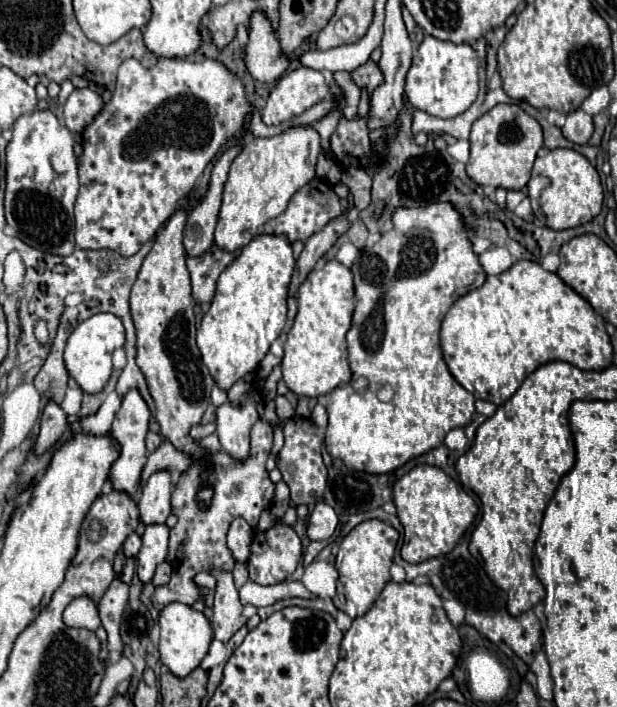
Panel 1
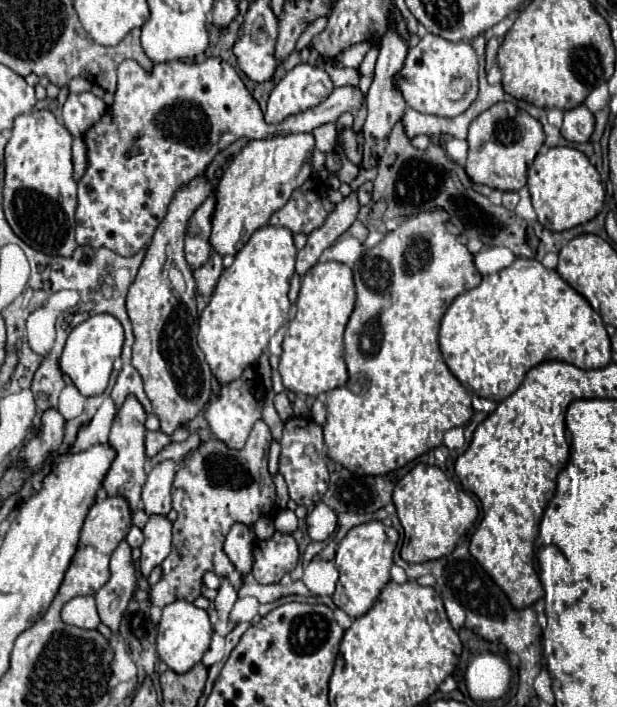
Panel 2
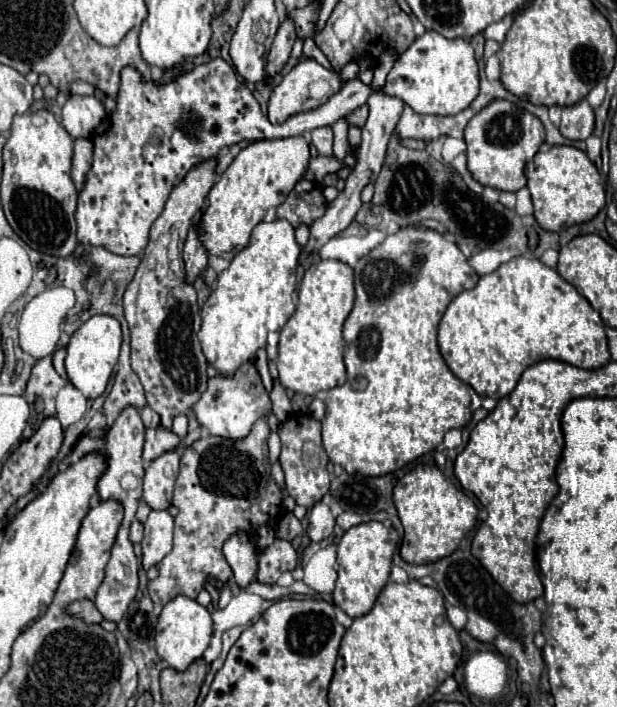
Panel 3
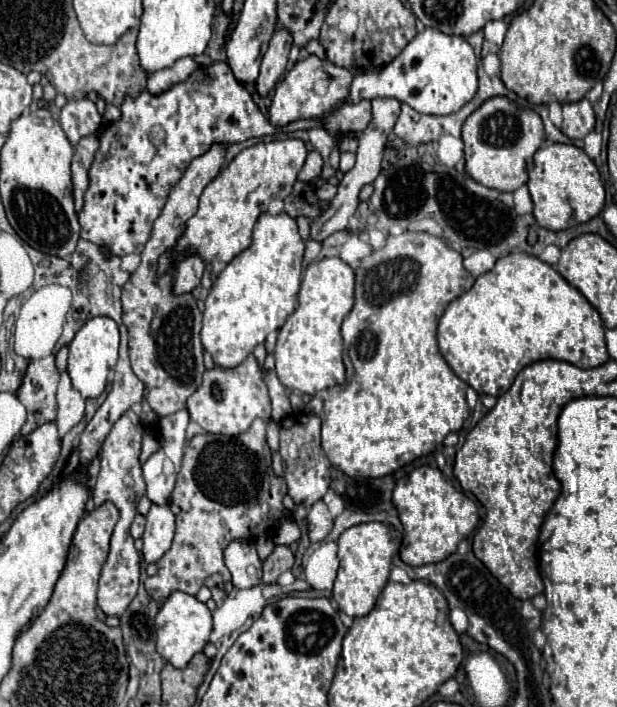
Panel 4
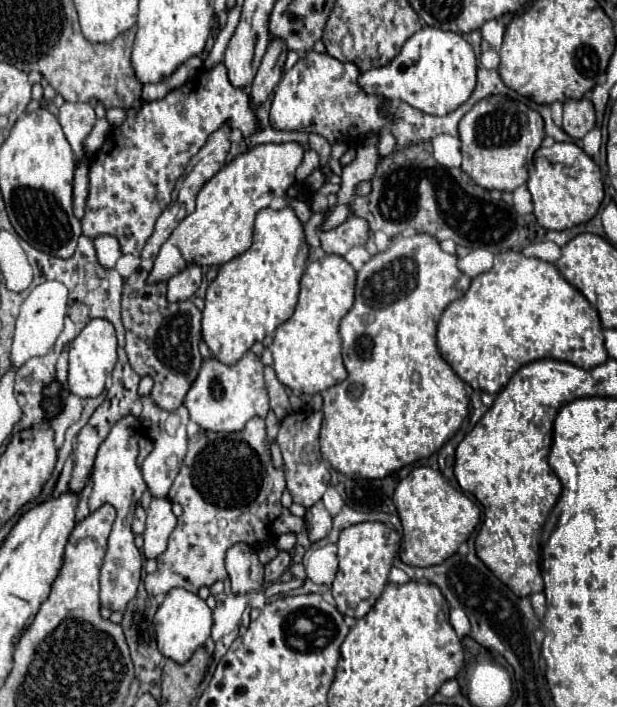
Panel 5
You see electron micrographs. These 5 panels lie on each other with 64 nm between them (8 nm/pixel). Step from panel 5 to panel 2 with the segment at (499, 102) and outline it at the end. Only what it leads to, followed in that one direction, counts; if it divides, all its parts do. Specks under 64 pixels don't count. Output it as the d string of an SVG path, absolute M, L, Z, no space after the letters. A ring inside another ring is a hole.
M498 102L470 124L468 144L470 150L464 168L472 182L498 190L520 190L526 186L528 166L544 144L544 132L542 124L526 110L520 110L512 102Z

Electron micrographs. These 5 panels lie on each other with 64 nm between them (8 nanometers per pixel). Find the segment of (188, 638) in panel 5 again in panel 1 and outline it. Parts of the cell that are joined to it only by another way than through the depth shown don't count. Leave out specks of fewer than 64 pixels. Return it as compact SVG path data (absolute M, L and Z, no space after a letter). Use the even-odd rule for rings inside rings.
M172 602L160 612L158 624L160 624L158 650L160 650L162 664L168 666L168 670L178 678L188 676L192 670L200 666L202 658L208 654L208 648L212 642L212 628L210 628L208 618L202 612L196 612L194 608L186 604Z

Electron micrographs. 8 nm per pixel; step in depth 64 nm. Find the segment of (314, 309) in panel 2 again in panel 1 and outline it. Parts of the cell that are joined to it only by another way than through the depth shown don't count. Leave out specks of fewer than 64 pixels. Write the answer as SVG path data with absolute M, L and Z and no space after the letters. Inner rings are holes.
M330 260L322 270L312 270L308 274L304 284L298 288L298 314L286 336L282 358L282 376L294 394L318 398L350 382L352 370L348 366L346 332L350 330L352 312L352 272L344 264Z

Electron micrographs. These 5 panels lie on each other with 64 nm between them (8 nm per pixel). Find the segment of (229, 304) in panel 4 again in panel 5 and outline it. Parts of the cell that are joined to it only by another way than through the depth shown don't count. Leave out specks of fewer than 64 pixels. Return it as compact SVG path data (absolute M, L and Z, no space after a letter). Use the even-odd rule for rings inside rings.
M290 206L284 210L260 210L254 224L252 246L244 254L222 264L216 280L206 290L202 338L216 360L222 364L236 364L254 342L264 340L266 330L276 330L292 316L306 260L308 244L294 210Z

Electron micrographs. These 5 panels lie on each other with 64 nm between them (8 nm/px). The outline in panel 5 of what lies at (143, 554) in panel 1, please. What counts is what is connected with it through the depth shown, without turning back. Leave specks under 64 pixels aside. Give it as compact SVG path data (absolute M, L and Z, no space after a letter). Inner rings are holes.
M152 498L142 548L146 558L158 558L168 546L168 538L176 528L176 516L170 506L168 498Z

